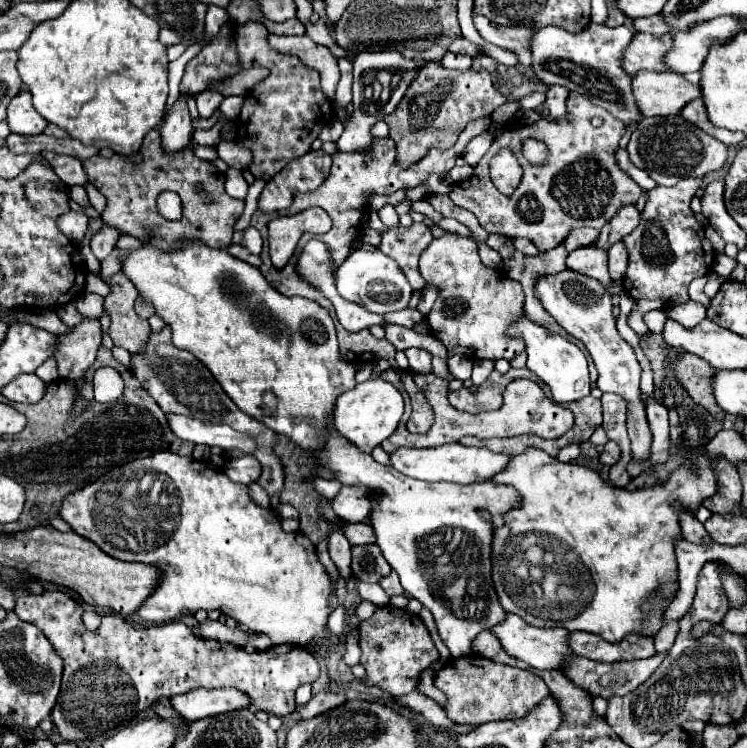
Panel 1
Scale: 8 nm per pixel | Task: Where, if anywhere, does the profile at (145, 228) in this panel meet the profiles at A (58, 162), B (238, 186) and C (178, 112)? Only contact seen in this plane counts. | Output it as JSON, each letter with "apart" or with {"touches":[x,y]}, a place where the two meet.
{"A":{"touches":[84,170]},"B":{"touches":[229,194]},"C":{"touches":[163,150]}}

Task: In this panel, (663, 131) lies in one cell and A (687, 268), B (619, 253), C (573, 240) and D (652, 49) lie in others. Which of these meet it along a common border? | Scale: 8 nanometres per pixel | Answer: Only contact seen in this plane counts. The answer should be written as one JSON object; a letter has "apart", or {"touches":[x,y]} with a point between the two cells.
{"A":{"touches":[678,181]},"B":"apart","C":"apart","D":"apart"}

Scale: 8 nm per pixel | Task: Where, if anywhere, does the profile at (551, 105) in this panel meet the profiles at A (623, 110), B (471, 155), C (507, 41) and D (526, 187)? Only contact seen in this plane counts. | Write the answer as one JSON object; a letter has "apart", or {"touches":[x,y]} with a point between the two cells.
{"A":{"touches":[561,85]},"B":"apart","C":"apart","D":{"touches":[567,109]}}

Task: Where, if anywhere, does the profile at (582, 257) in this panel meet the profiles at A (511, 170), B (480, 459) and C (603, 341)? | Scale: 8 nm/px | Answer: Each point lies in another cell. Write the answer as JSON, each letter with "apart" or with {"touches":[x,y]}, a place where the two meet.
{"A":"apart","B":"apart","C":{"touches":[590,277]}}

